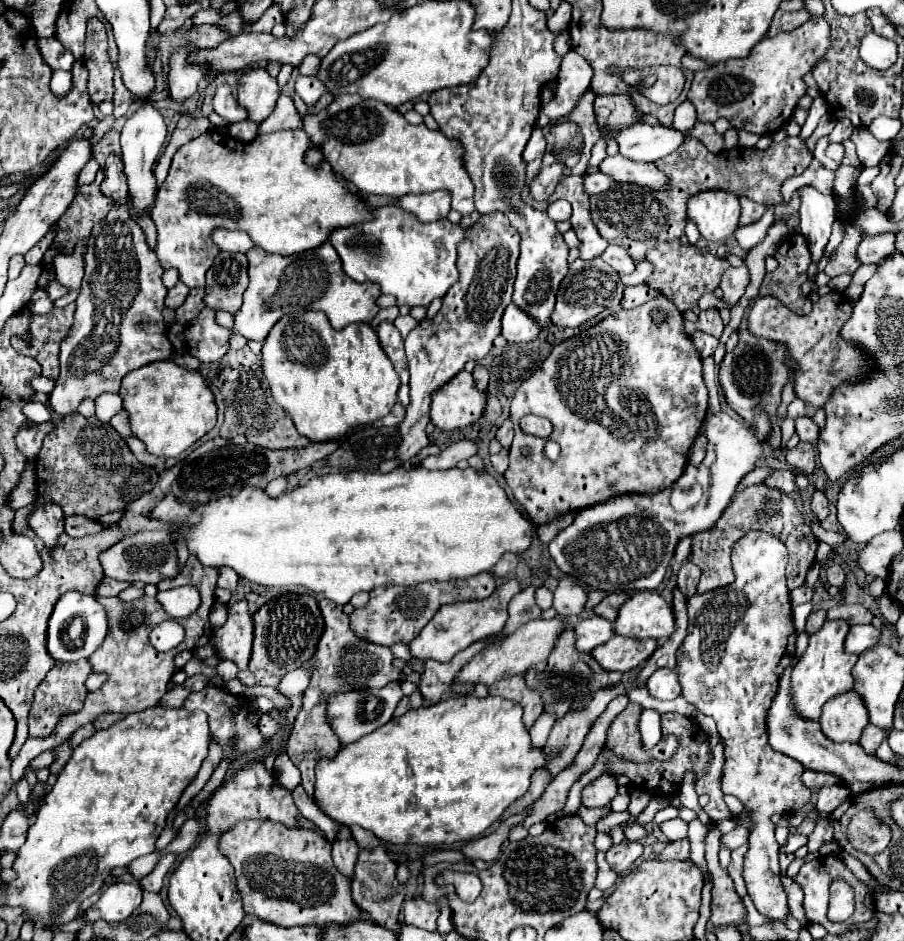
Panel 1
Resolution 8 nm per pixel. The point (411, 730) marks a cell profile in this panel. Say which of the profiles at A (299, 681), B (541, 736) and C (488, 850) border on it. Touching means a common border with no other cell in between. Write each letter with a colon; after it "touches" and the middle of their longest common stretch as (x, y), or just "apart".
A: apart
B: touches (532, 741)
C: touches (470, 841)

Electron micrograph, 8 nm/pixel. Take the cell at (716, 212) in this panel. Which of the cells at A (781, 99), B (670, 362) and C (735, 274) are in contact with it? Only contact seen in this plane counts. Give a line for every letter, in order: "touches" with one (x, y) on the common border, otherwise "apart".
A: apart
B: apart
C: apart

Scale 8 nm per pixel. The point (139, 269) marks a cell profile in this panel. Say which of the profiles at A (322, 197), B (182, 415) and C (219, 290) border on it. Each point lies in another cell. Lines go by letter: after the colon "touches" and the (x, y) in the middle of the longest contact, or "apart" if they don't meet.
A: touches (158, 259)
B: touches (138, 368)
C: apart

